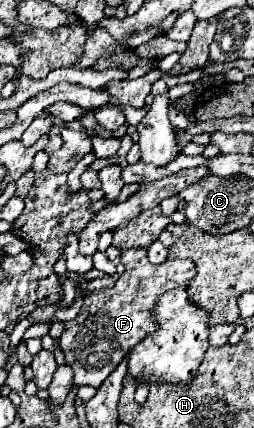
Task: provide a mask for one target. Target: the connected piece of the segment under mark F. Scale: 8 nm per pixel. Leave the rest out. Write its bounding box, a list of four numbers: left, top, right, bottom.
[60,249,196,387]

